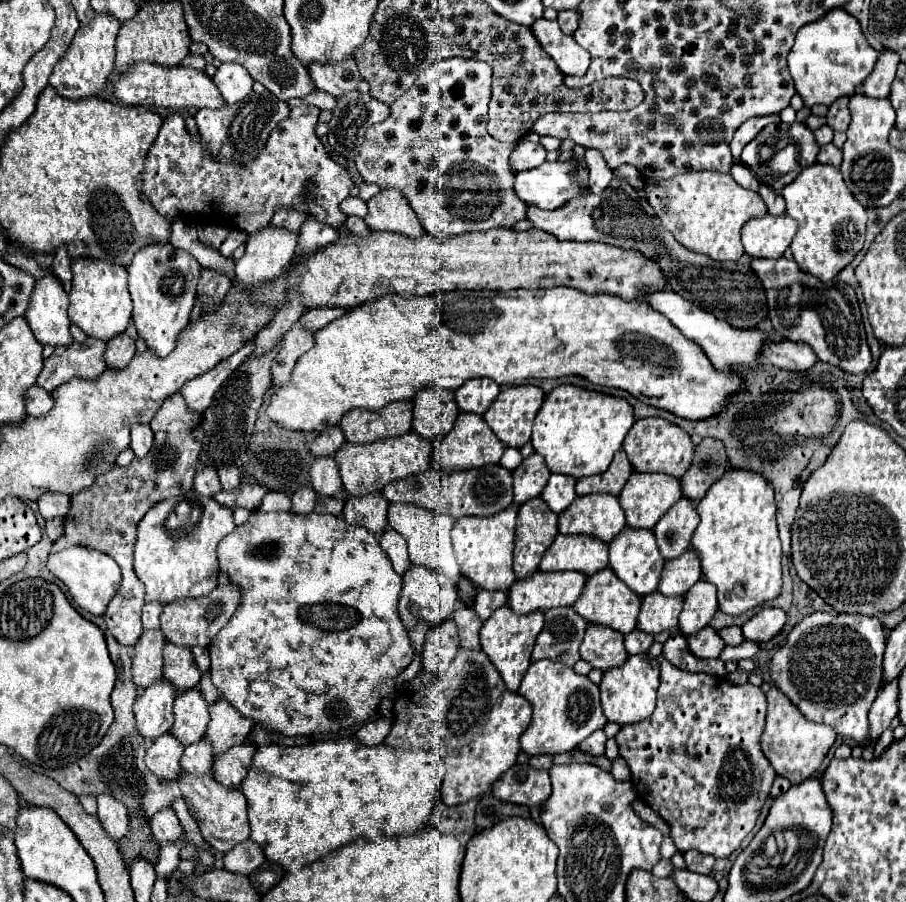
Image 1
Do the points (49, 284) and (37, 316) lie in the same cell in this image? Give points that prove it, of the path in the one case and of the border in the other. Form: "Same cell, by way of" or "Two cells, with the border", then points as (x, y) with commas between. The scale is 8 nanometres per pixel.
Same cell, by way of (48, 310)

